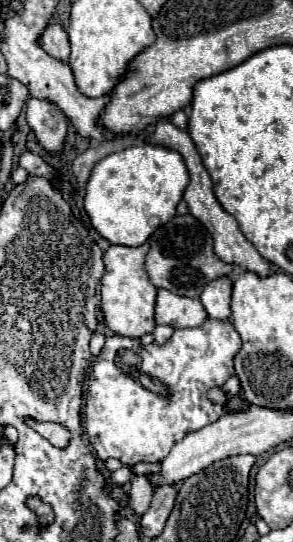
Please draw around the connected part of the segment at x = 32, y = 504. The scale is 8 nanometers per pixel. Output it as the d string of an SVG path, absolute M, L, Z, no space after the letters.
M28 498L27 507L37 514L40 525L49 525L49 523L54 521L55 515L51 506L42 502L39 498Z

